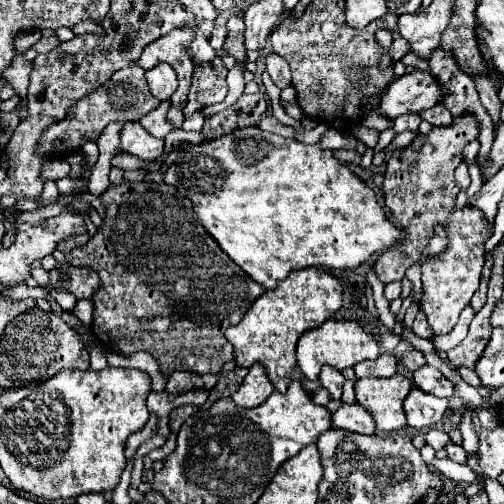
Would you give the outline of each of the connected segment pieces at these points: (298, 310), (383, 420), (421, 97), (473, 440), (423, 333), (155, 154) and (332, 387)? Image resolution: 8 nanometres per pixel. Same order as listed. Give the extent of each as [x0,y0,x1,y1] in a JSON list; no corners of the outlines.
[[226,267,342,409],[356,373,412,433],[378,69,444,121],[460,413,478,453],[412,311,432,339],[120,121,164,161],[320,365,346,399]]

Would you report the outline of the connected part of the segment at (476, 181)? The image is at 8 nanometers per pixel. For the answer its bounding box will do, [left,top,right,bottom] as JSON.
[466,163,484,200]

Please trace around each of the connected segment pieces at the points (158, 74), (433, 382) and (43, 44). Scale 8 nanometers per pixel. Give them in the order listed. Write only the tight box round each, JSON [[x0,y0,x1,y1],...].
[[146,63,178,101],[412,365,454,397],[32,37,60,53]]

